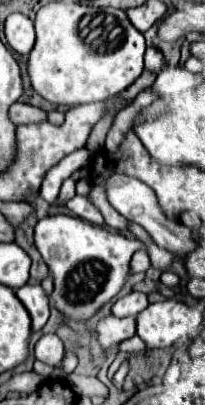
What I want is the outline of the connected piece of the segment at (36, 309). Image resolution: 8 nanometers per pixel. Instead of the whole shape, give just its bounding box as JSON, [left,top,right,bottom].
[16,285,50,331]

